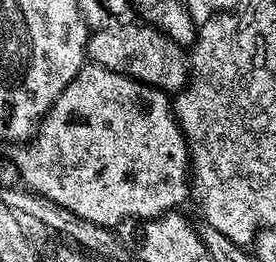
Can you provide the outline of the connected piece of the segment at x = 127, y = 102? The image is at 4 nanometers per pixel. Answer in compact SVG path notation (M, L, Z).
M86 64L66 84L66 88L54 100L48 111L40 119L35 134L27 144L21 145L16 154L16 166L20 169L20 178L25 187L38 196L46 196L46 200L54 200L54 204L62 204L62 208L82 216L82 220L94 220L94 224L119 227L121 222L129 220L143 220L157 218L159 214L166 214L180 208L180 205L190 198L190 155L188 153L188 141L180 130L180 123L176 121L174 102L163 90L154 88L150 84L142 84L130 76L122 76L118 72L110 72L110 68L102 68L95 64Z

